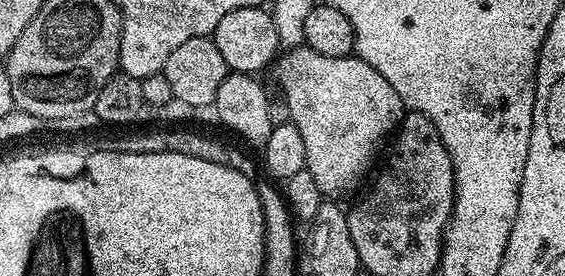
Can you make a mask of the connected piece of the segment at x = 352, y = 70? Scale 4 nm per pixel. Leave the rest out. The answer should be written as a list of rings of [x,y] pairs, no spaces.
[[[305,45],[287,50],[277,60],[277,67],[278,83],[282,86],[286,107],[290,110],[289,122],[294,123],[296,129],[300,129],[300,137],[304,137],[305,170],[312,173],[316,185],[320,185],[323,196],[338,197],[334,195],[348,194],[362,178],[367,178],[366,170],[375,166],[374,158],[377,157],[382,142],[386,138],[387,142],[401,124],[404,104],[400,93],[396,93],[396,89],[388,85],[386,78],[376,73],[376,69],[372,69],[372,65],[368,65],[362,59],[324,57],[324,53],[316,53]]]

